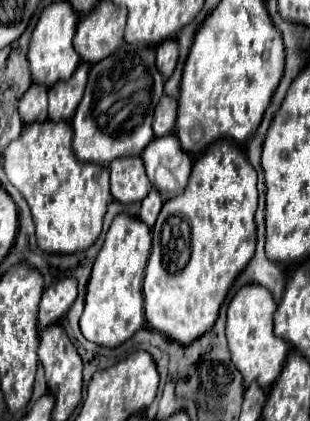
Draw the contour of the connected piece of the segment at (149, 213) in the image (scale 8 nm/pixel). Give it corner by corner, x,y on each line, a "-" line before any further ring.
153,188
153,190
147,194
147,198
141,202
139,220
145,222
149,228
153,228
153,224
155,224
155,220
157,220
157,216
159,216
161,206
163,206
163,200
161,200
159,192

